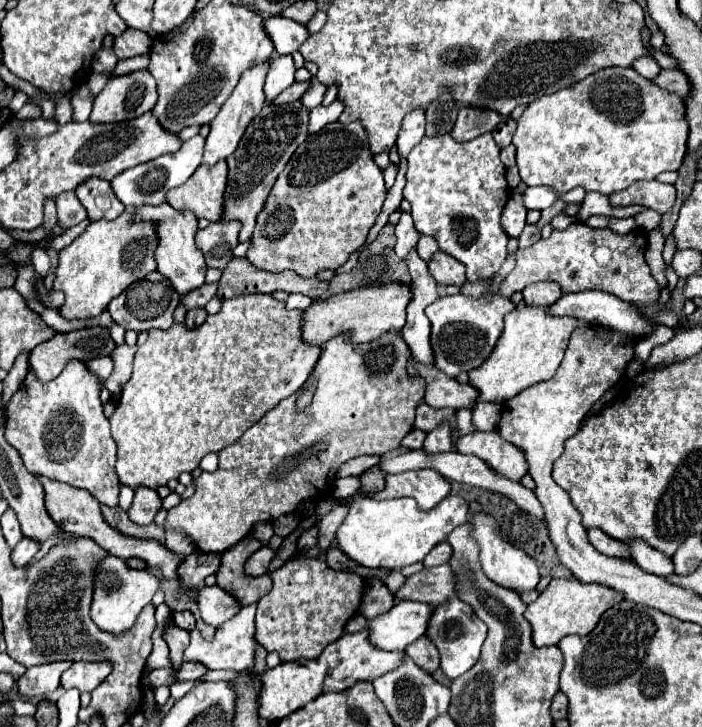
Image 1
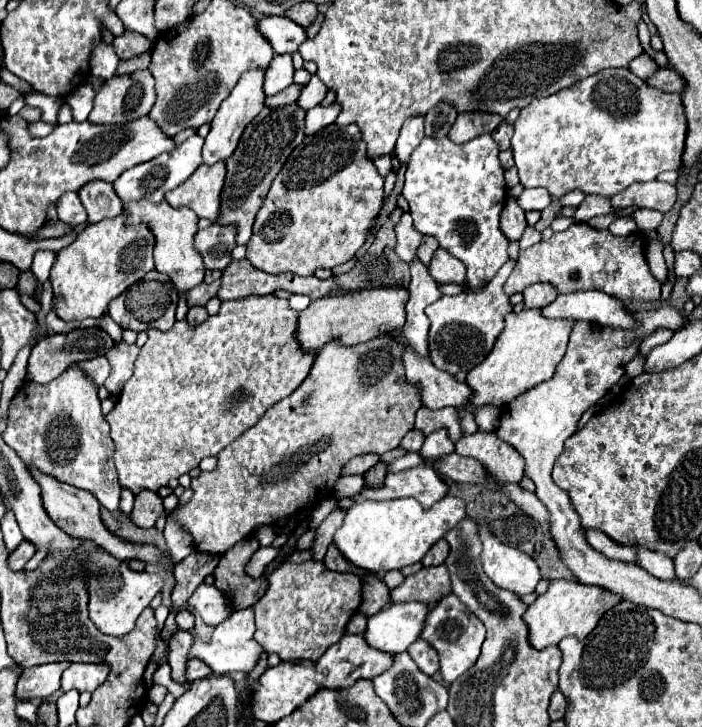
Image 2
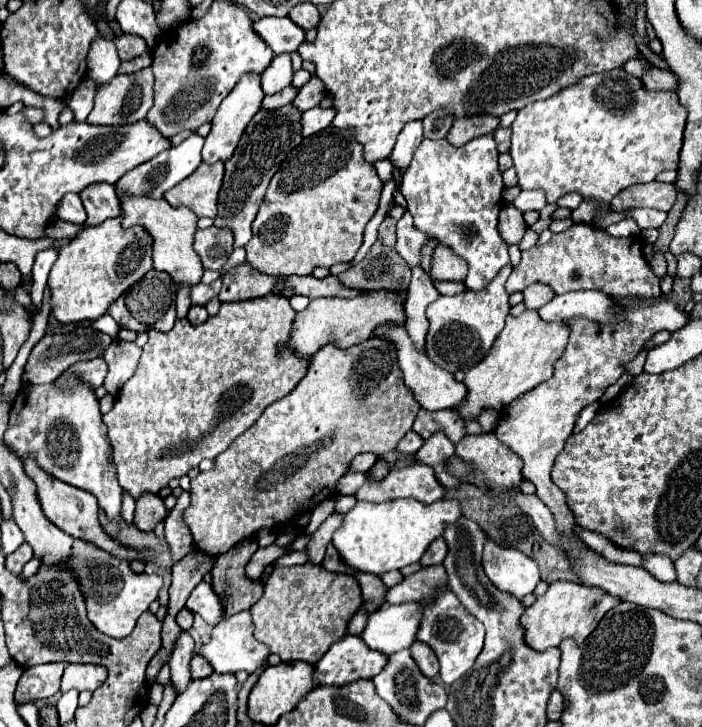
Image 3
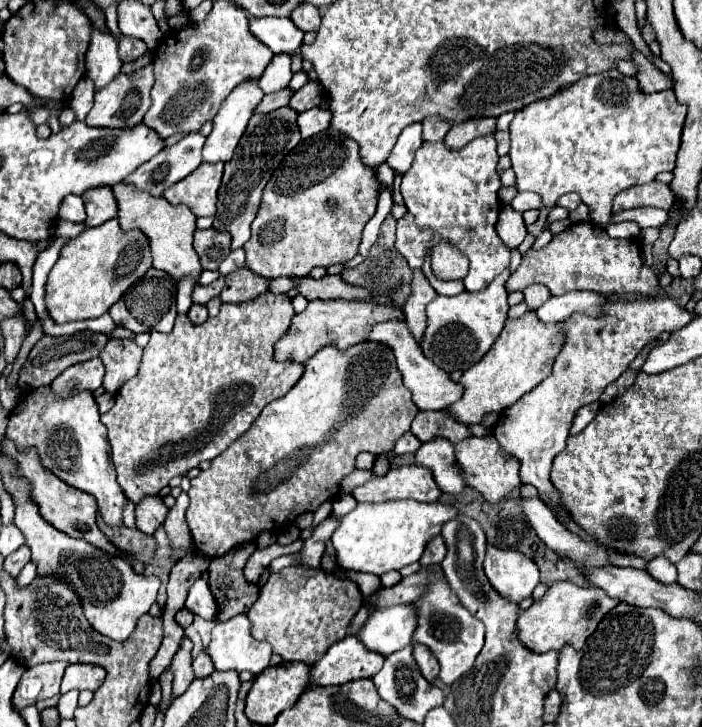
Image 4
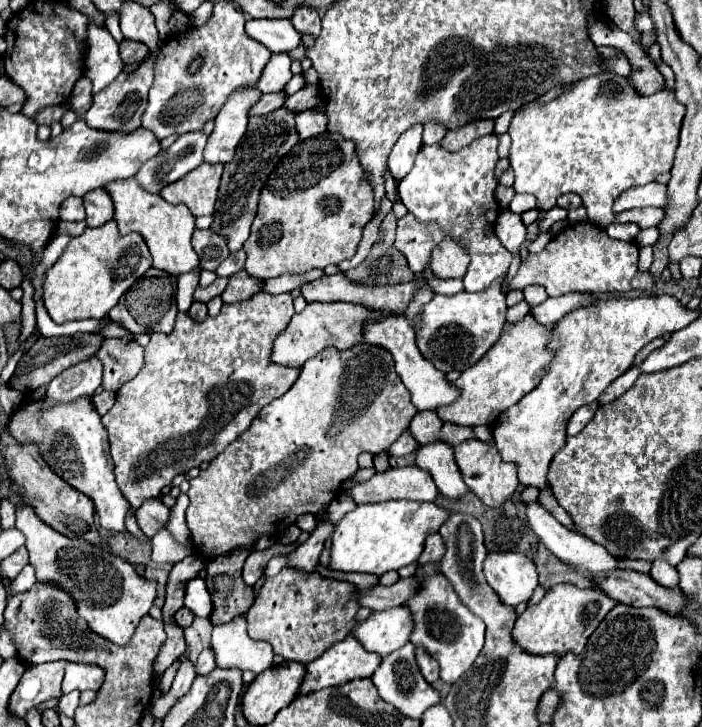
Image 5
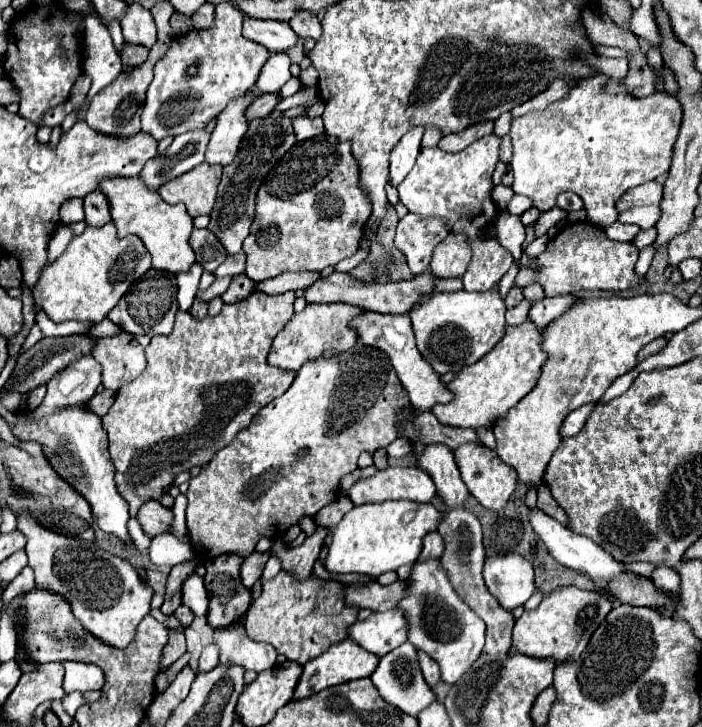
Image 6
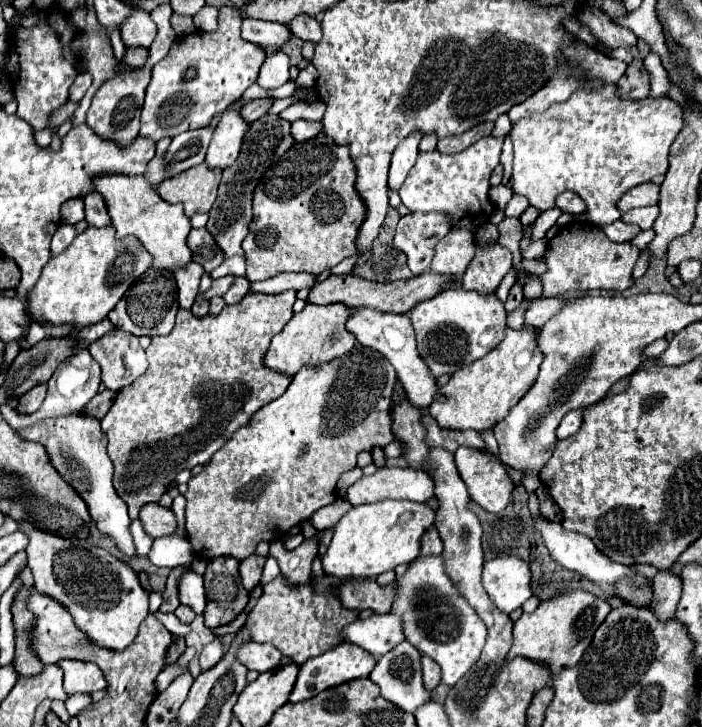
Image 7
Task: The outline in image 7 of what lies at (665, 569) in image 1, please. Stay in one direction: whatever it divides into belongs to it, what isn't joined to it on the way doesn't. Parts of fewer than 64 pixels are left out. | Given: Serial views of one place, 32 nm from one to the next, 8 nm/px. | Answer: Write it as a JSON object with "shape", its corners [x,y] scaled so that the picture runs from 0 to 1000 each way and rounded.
{"shape":[[[937,784],[937,790],[929,798],[932,806],[932,828],[929,828],[929,839],[940,853],[952,853],[960,850],[963,842],[963,831],[969,825],[972,817],[972,801],[963,790],[957,790],[954,784]]]}

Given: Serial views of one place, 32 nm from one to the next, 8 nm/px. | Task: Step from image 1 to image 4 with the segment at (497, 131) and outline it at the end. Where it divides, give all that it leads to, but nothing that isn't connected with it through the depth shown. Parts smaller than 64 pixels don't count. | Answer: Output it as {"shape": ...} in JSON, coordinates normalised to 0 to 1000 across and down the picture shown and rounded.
{"shape":[[[709,179],[704,182],[707,193],[709,193],[709,212],[724,212],[726,206],[726,182],[724,179]]]}

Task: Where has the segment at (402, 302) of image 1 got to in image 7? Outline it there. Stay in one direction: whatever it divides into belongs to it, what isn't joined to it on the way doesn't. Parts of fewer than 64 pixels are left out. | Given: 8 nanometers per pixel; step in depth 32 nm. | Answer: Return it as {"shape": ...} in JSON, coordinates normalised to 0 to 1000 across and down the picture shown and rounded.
{"shape":[[[436,418],[427,432],[419,432],[407,451],[390,462],[385,481],[379,484],[379,503],[402,514],[422,514],[433,501],[462,501],[473,492],[487,490],[504,479],[504,462],[493,454],[493,440],[501,435],[501,424],[490,418]]]}

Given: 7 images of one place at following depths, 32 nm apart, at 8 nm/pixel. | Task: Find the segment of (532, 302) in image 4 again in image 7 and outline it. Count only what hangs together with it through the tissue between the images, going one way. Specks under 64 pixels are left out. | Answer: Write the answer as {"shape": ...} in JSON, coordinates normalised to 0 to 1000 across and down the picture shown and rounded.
{"shape":[[[755,382],[755,385],[749,388],[749,393],[746,393],[746,407],[749,407],[752,413],[764,413],[764,410],[772,407],[772,391],[769,391],[766,382]]]}

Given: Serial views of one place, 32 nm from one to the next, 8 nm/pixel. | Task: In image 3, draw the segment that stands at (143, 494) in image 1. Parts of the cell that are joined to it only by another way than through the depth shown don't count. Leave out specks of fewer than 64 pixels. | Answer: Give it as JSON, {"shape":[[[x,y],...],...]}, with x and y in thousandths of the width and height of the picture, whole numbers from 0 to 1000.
{"shape":[[[202,680],[194,688],[194,704],[191,704],[191,721],[199,729],[219,729],[219,724],[236,713],[239,702],[231,693],[231,685],[225,680]]]}

